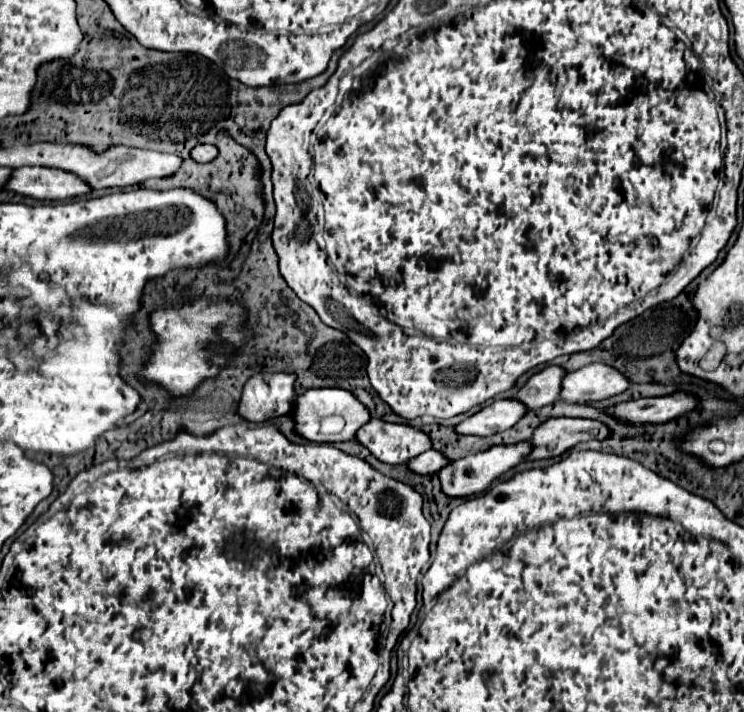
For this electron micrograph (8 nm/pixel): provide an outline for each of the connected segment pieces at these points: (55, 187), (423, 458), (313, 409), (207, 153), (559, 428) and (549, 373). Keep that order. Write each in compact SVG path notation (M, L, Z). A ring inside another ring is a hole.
M18 167L12 173L6 189L30 195L34 199L70 199L90 193L92 187L78 175L56 167Z
M430 449L424 455L418 455L416 459L412 459L412 463L408 467L412 467L412 471L418 471L420 475L428 475L428 473L438 473L448 463L450 463L450 459L446 455L440 455L440 451Z
M332 387L332 389L308 389L304 395L296 397L296 403L294 403L292 411L294 411L294 419L296 419L296 431L302 437L306 437L310 441L318 441L318 443L326 443L326 441L328 443L350 441L350 439L356 437L356 431L370 421L370 411L366 409L366 405L362 405L352 391L340 389L340 387ZM320 425L324 433L336 433L336 435L324 435L324 433L320 433Z
M200 145L200 147L194 147L192 149L192 159L196 159L198 163L208 163L212 159L216 159L218 155L218 147L216 145Z
M554 417L540 425L532 437L534 439L530 441L534 445L534 451L528 455L528 459L546 459L556 457L582 441L604 441L610 437L610 429L594 419Z
M550 365L546 369L542 369L540 373L532 375L528 379L528 383L514 395L516 399L520 399L530 411L550 405L558 399L560 391L562 391L562 379L566 377L566 369L560 365Z

